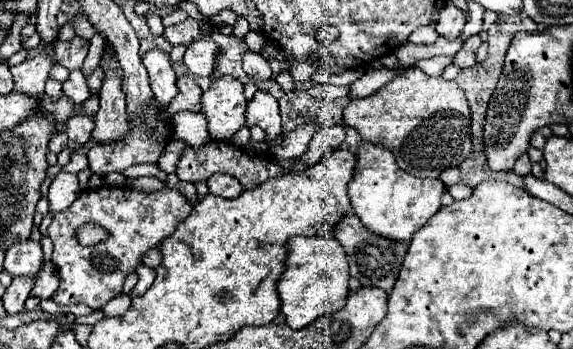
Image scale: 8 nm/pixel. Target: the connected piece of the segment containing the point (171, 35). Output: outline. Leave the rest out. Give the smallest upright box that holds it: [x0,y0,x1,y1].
[164,18,202,46]

